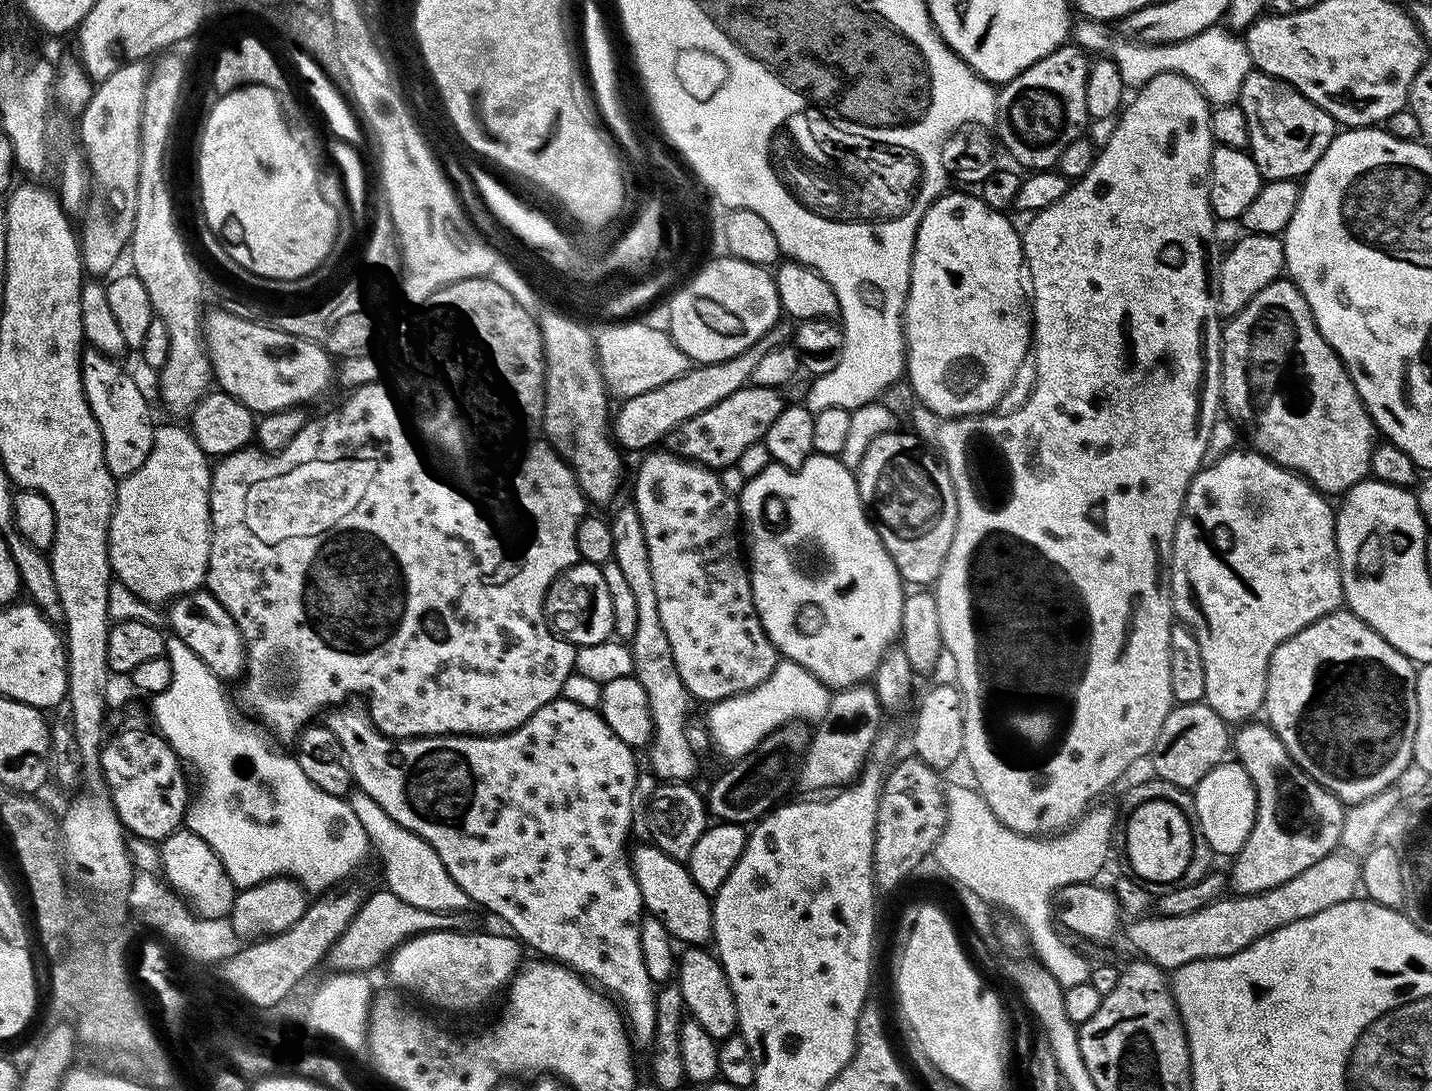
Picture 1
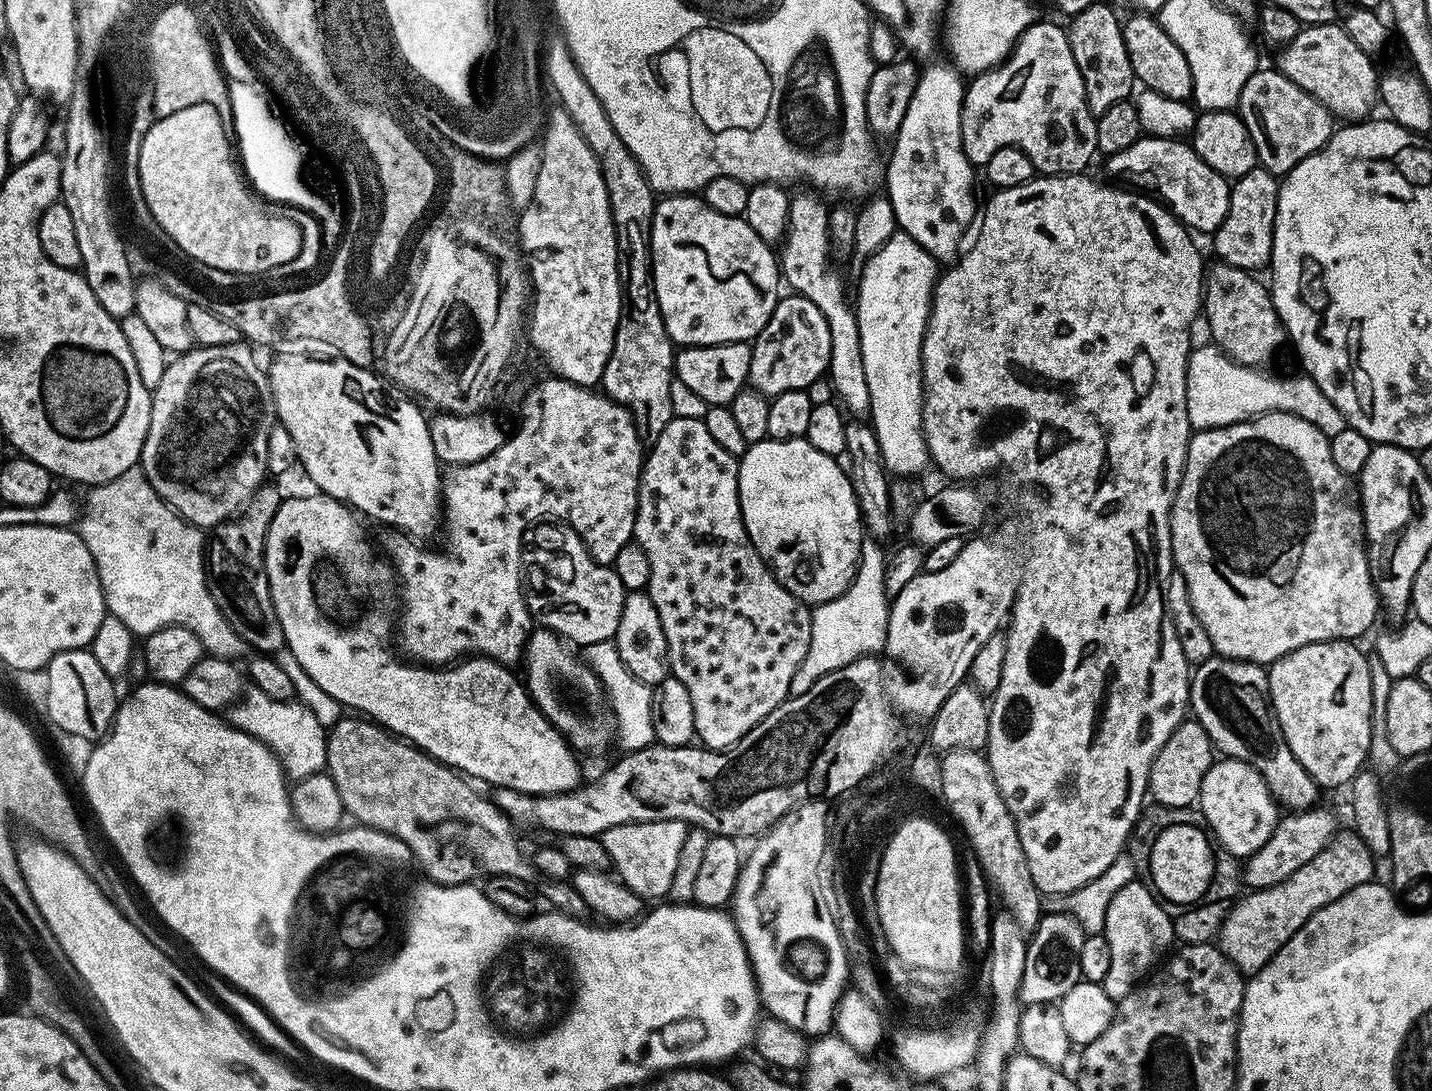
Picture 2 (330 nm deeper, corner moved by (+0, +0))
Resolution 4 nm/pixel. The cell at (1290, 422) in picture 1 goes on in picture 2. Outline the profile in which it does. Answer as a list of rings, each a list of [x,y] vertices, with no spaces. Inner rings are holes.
[[[1216,262],[1206,272],[1203,319],[1208,319],[1211,338],[1217,348],[1233,362],[1245,366],[1264,366],[1268,359],[1286,344],[1284,323],[1274,310],[1272,293],[1260,280],[1255,280],[1251,271],[1235,268],[1233,264]]]

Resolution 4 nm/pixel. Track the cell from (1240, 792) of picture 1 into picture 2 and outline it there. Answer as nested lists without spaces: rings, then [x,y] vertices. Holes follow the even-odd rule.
[[[1220,758],[1212,763],[1210,770],[1206,770],[1206,778],[1202,778],[1198,808],[1204,811],[1204,816],[1208,819],[1207,827],[1211,835],[1236,858],[1252,856],[1258,850],[1258,846],[1262,846],[1262,842],[1266,842],[1266,838],[1270,838],[1270,834],[1276,829],[1278,805],[1272,799],[1272,792],[1258,774],[1258,770],[1241,760]]]

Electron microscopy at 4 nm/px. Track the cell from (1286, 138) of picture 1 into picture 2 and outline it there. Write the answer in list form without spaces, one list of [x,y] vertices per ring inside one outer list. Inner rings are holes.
[[[1257,70],[1250,77],[1240,95],[1238,115],[1254,142],[1257,161],[1277,174],[1286,174],[1302,158],[1317,152],[1334,131],[1334,117],[1327,106],[1279,70]]]

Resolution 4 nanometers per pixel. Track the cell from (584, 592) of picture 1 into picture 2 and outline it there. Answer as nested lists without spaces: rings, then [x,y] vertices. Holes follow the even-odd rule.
[[[560,522],[549,532],[538,533],[536,544],[532,538],[525,539],[522,564],[526,569],[528,613],[539,627],[549,628],[576,646],[615,637],[626,589],[611,566],[600,564],[589,554],[583,538],[573,528]]]

